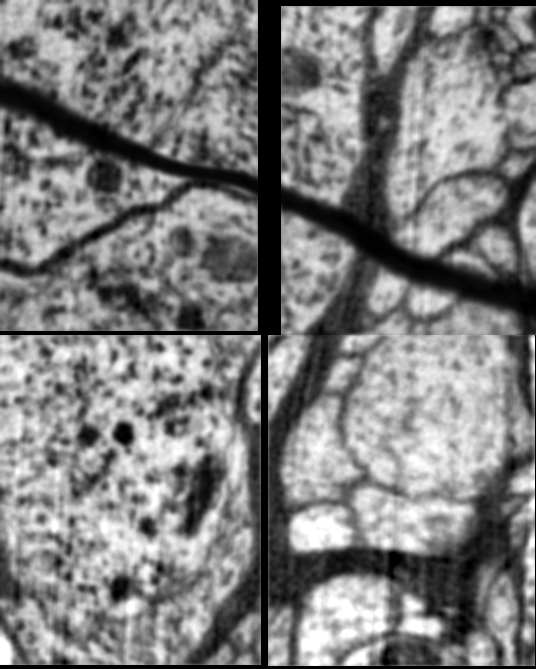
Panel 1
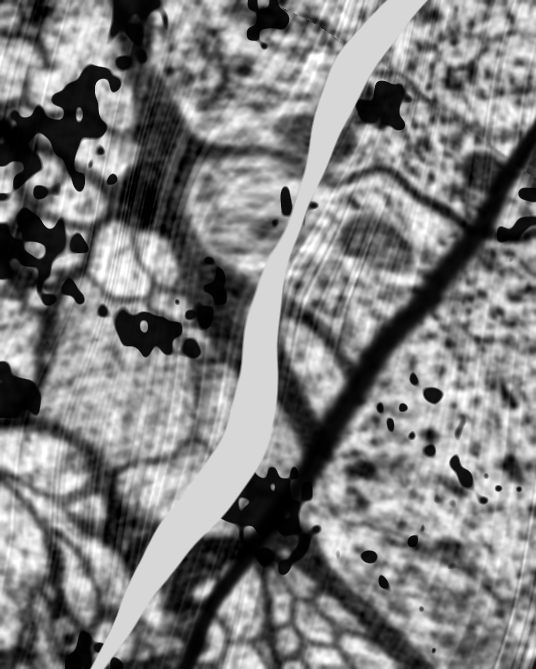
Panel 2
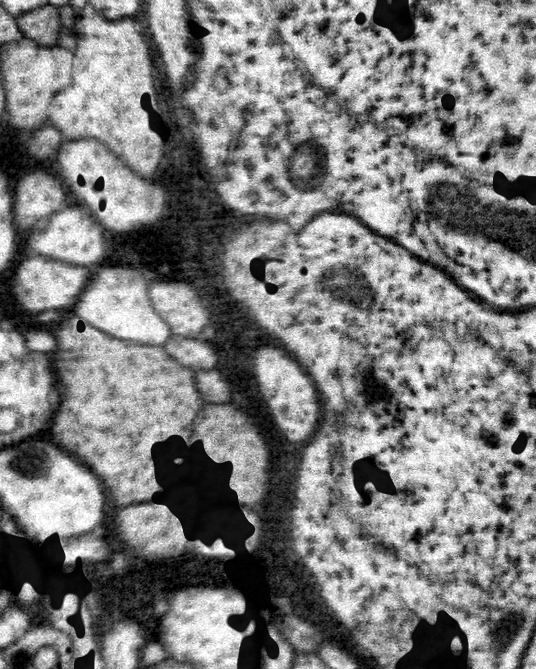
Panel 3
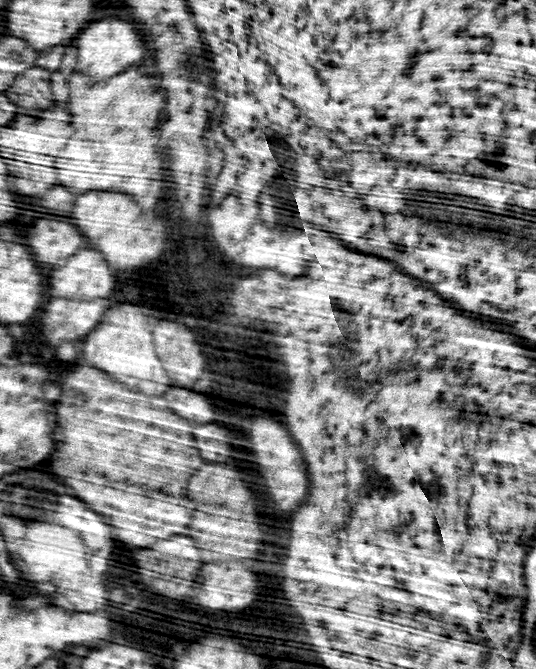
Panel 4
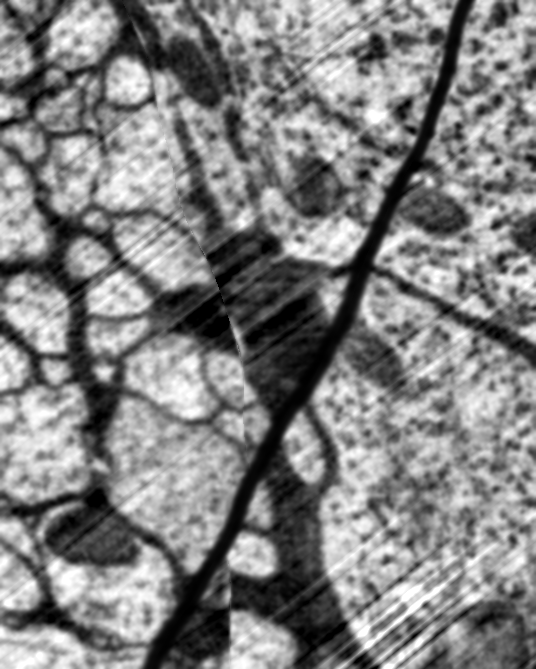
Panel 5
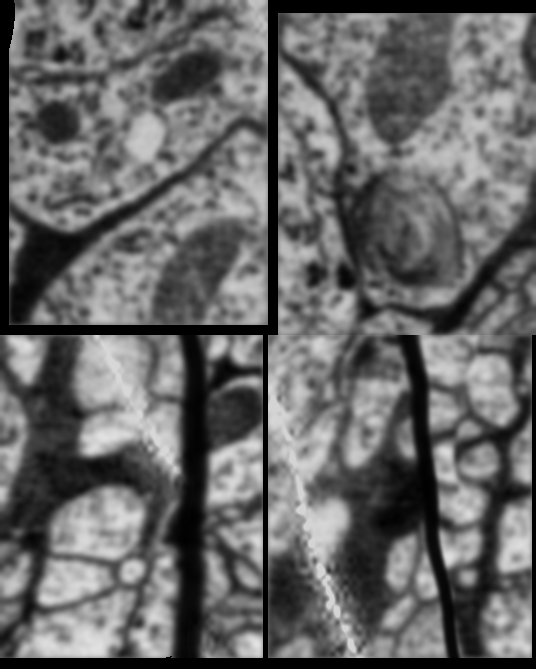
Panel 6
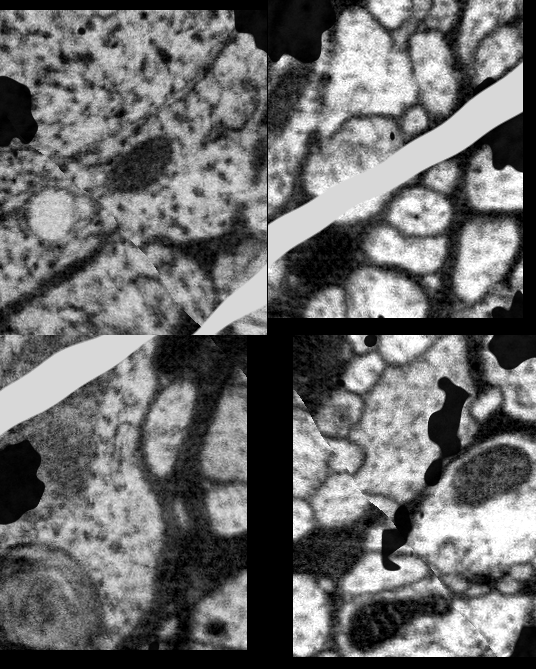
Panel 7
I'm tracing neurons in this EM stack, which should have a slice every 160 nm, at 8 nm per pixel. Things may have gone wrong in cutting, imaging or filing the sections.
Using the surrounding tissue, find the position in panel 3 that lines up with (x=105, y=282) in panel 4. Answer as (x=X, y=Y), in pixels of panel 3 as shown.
(x=102, y=241)

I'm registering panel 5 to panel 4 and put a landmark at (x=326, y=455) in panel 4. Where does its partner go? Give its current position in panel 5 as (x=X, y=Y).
(x=332, y=417)

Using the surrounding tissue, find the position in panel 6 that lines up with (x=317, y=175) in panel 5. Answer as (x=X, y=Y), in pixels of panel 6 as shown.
(x=300, y=391)

